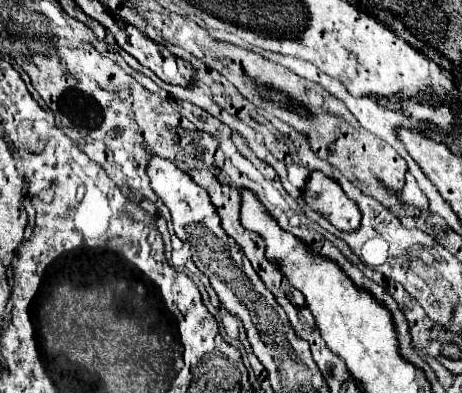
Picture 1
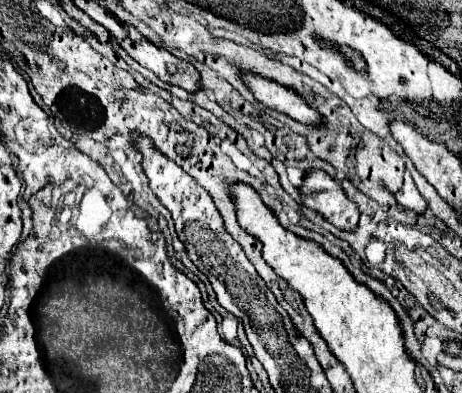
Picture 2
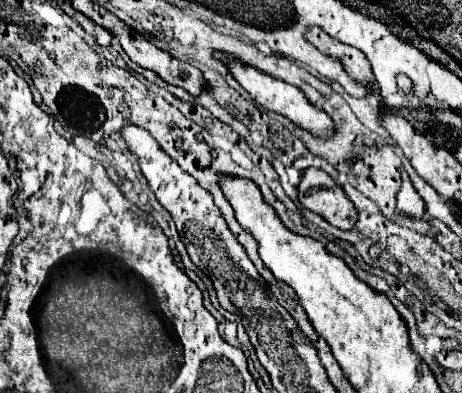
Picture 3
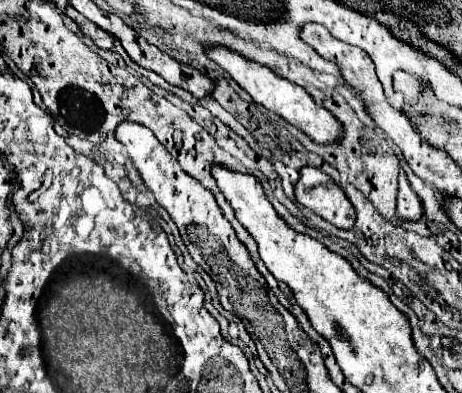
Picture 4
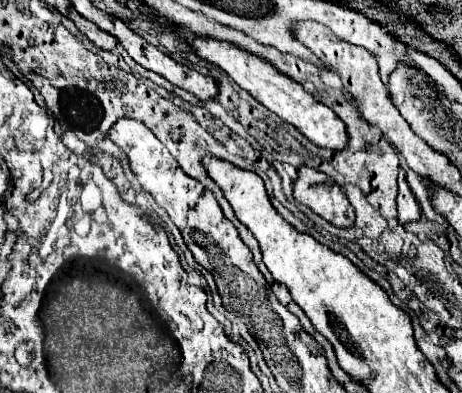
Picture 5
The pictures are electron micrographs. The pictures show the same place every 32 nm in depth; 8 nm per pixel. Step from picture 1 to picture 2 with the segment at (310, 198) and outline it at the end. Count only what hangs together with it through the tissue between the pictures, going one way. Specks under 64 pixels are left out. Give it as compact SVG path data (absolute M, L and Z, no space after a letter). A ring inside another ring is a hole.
M308 170L300 188L300 200L340 230L354 230L358 224L360 212L356 204L348 200L342 186L322 170Z

